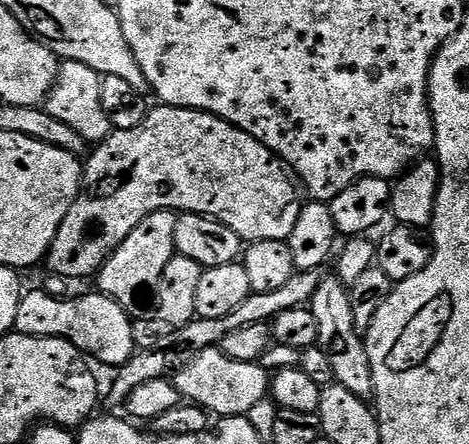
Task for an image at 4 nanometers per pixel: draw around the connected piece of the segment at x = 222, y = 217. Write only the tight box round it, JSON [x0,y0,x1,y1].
[45,104,305,278]

